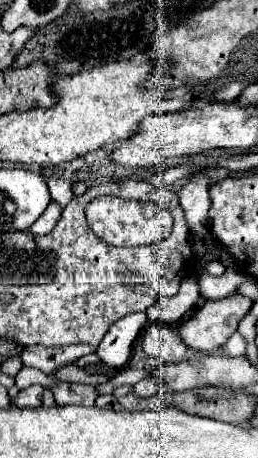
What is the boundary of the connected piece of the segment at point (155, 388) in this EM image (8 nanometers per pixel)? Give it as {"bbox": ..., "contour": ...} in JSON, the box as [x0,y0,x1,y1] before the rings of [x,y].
{"bbox":[133,377,163,397],"contour":[[[145,377],[143,381],[139,381],[135,387],[133,387],[133,393],[137,397],[151,397],[155,393],[159,393],[163,389],[163,385],[159,385],[159,381],[155,381],[153,377]]]}

